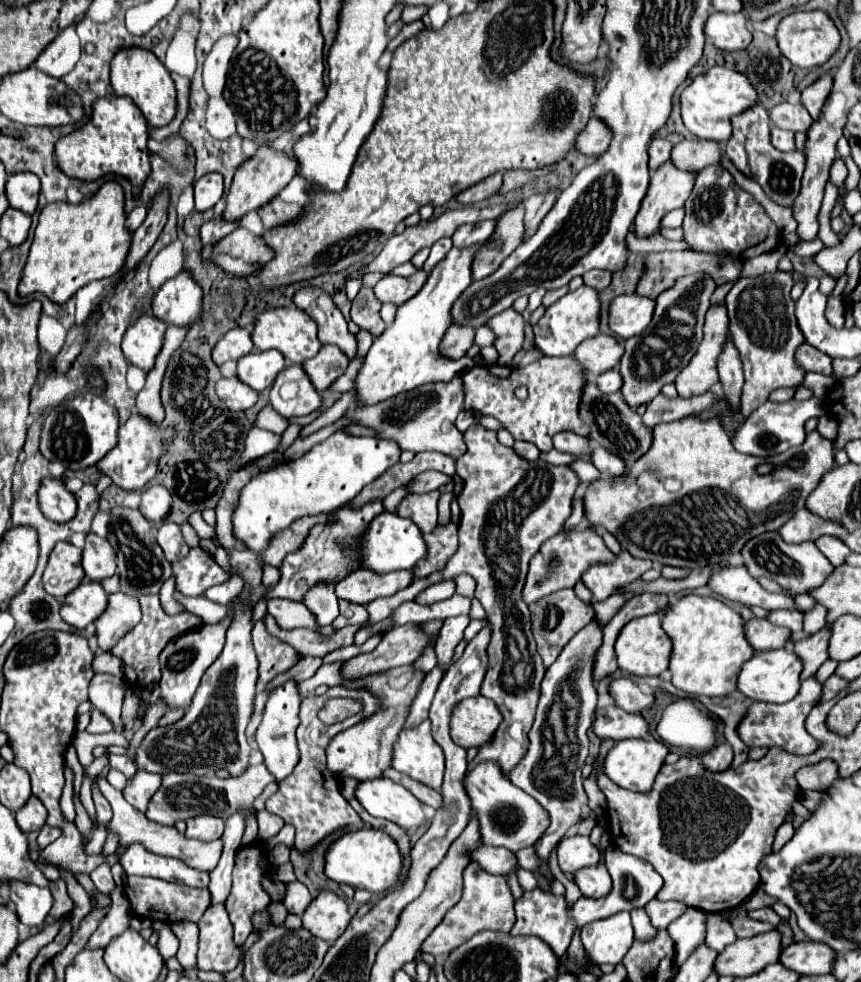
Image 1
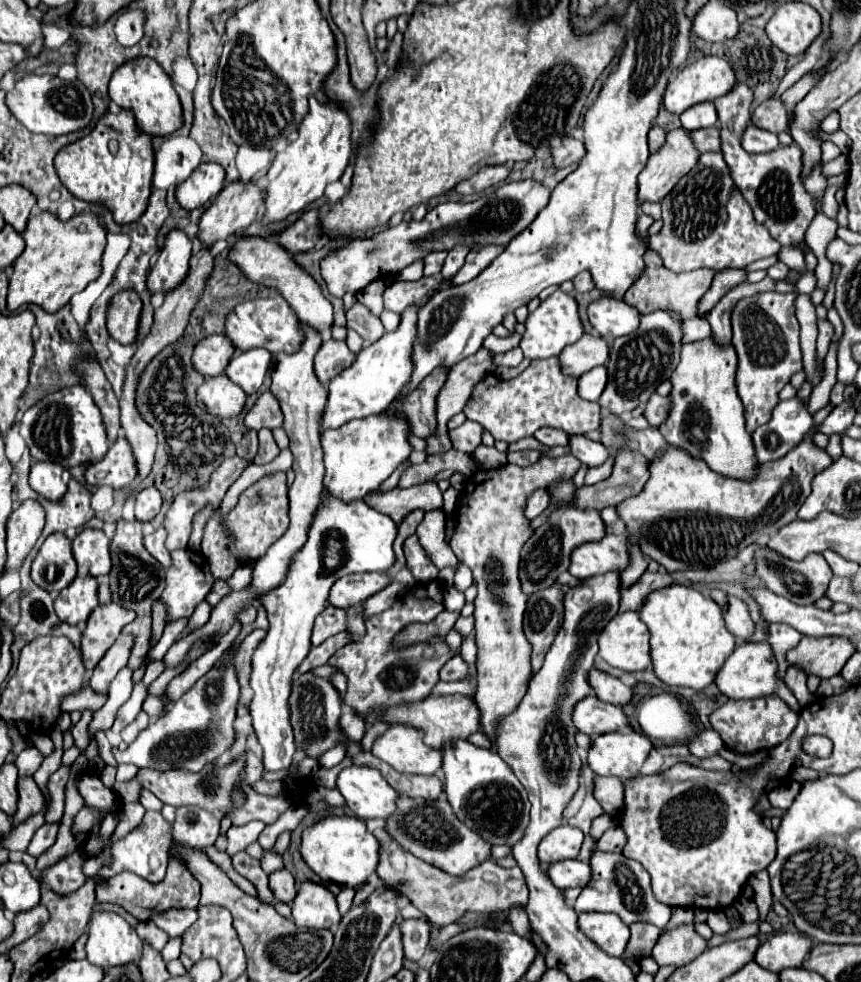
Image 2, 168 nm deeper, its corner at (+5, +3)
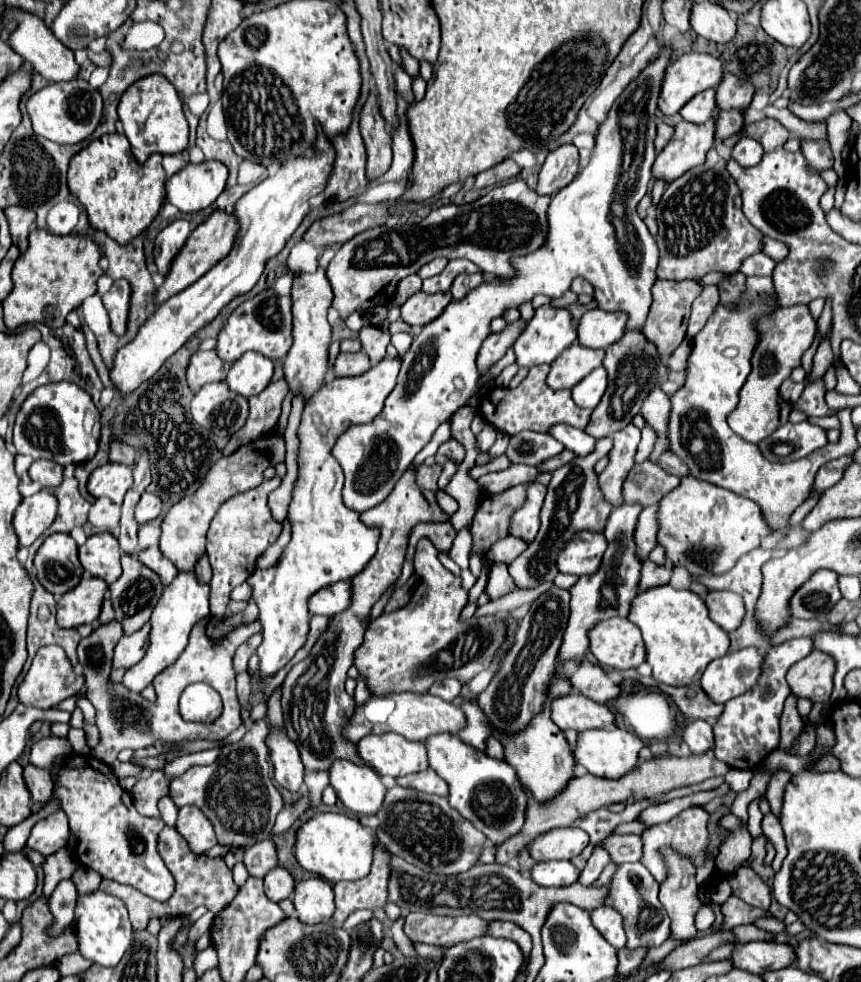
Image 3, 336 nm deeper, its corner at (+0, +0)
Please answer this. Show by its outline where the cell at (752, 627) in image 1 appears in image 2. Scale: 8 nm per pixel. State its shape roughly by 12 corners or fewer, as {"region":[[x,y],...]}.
{"region":[[728,597],[726,629],[740,641],[754,635],[744,601]]}

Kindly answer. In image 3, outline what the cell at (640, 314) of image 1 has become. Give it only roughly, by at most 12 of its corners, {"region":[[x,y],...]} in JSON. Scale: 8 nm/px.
{"region":[[587,310],[577,340],[607,348],[625,334],[625,314]]}

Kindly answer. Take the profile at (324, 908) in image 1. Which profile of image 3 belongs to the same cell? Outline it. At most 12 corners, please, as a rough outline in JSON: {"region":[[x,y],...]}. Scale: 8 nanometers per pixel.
{"region":[[301,880],[293,890],[297,918],[329,922],[335,912],[331,884]]}

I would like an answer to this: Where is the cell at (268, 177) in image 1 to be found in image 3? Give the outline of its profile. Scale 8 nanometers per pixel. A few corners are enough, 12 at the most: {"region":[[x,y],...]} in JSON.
{"region":[[215,210],[187,238],[157,288],[155,306],[229,254],[233,214]]}

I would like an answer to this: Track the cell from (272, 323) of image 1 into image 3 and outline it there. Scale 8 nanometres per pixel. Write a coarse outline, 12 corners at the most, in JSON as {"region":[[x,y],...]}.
{"region":[[267,288],[233,310],[215,350],[283,360],[291,296]]}

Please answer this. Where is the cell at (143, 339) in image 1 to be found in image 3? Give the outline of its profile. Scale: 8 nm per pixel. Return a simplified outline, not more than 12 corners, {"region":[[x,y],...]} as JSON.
{"region":[[115,280],[101,296],[111,330],[123,336],[127,330],[131,286]]}

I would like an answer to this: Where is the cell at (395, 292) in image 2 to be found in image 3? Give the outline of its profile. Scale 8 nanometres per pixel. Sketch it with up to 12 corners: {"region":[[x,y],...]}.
{"region":[[449,292],[413,294],[401,306],[409,326],[425,326],[451,302]]}

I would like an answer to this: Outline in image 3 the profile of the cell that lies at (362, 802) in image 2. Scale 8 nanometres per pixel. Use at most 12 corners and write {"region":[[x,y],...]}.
{"region":[[329,766],[329,784],[359,816],[377,814],[387,786],[369,766]]}

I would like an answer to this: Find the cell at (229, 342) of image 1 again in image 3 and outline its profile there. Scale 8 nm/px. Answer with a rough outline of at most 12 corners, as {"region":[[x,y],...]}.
{"region":[[197,350],[187,366],[193,392],[229,372],[215,350]]}

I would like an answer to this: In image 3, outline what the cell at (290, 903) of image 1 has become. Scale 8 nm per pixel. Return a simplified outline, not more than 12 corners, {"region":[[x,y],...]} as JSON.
{"region":[[281,866],[263,878],[273,902],[291,896],[293,876]]}

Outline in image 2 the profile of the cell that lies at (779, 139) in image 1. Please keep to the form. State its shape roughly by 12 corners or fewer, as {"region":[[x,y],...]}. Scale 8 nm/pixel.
{"region":[[748,125],[742,147],[768,153],[780,147],[776,133]]}

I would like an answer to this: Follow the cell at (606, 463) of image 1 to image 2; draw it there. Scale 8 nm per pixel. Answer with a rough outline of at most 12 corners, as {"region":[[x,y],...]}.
{"region":[[582,435],[570,437],[570,453],[586,467],[608,459],[600,441]]}

